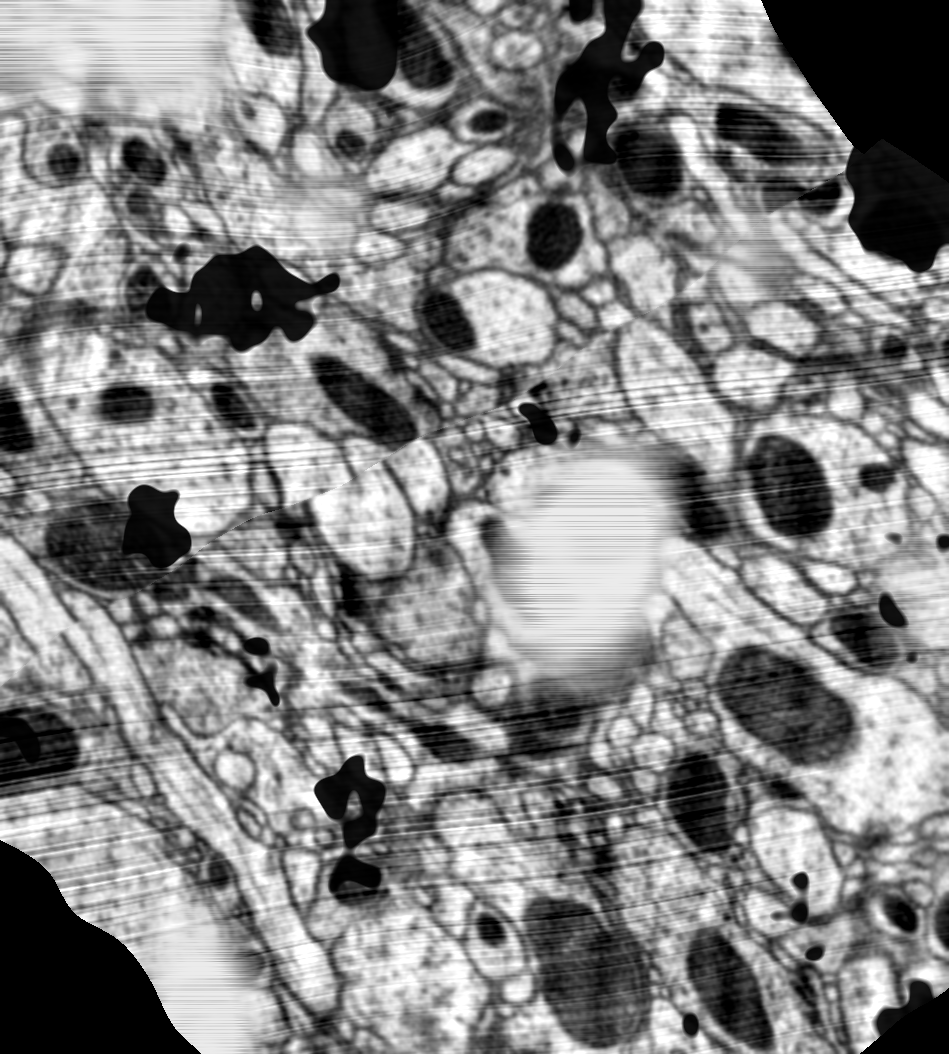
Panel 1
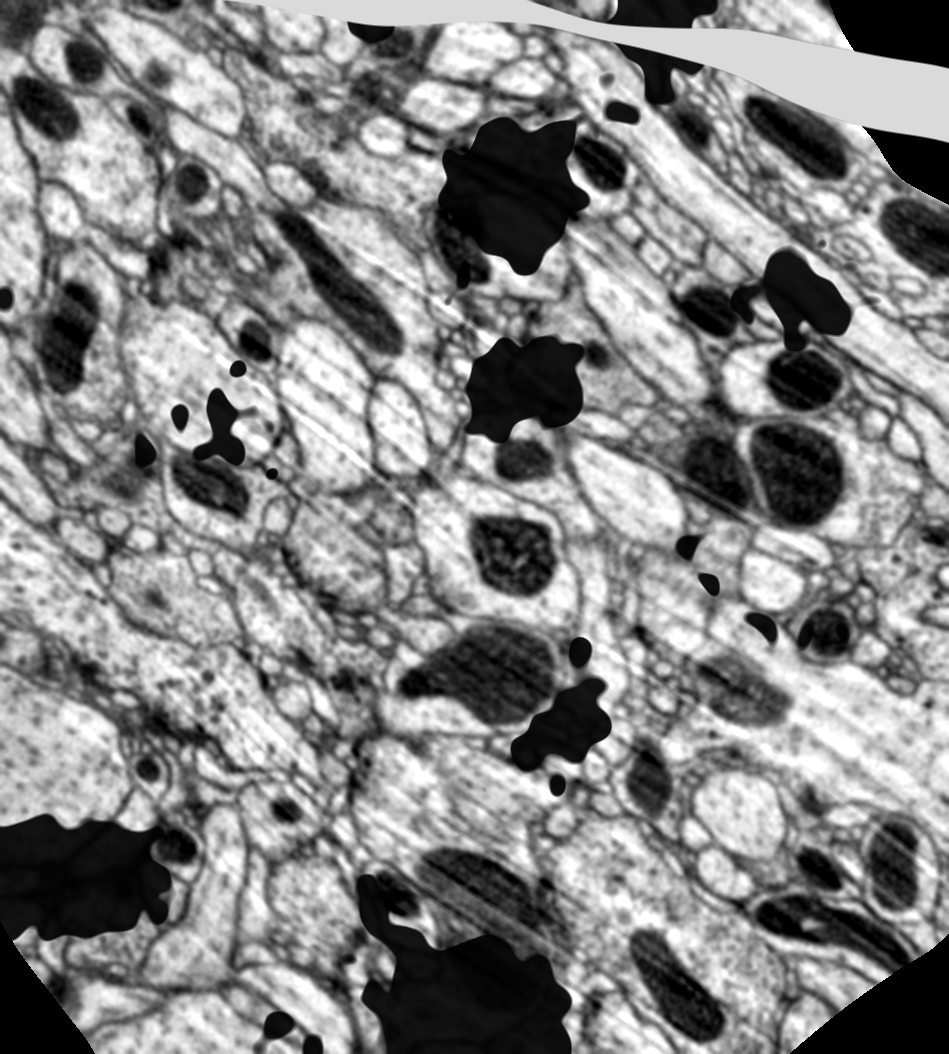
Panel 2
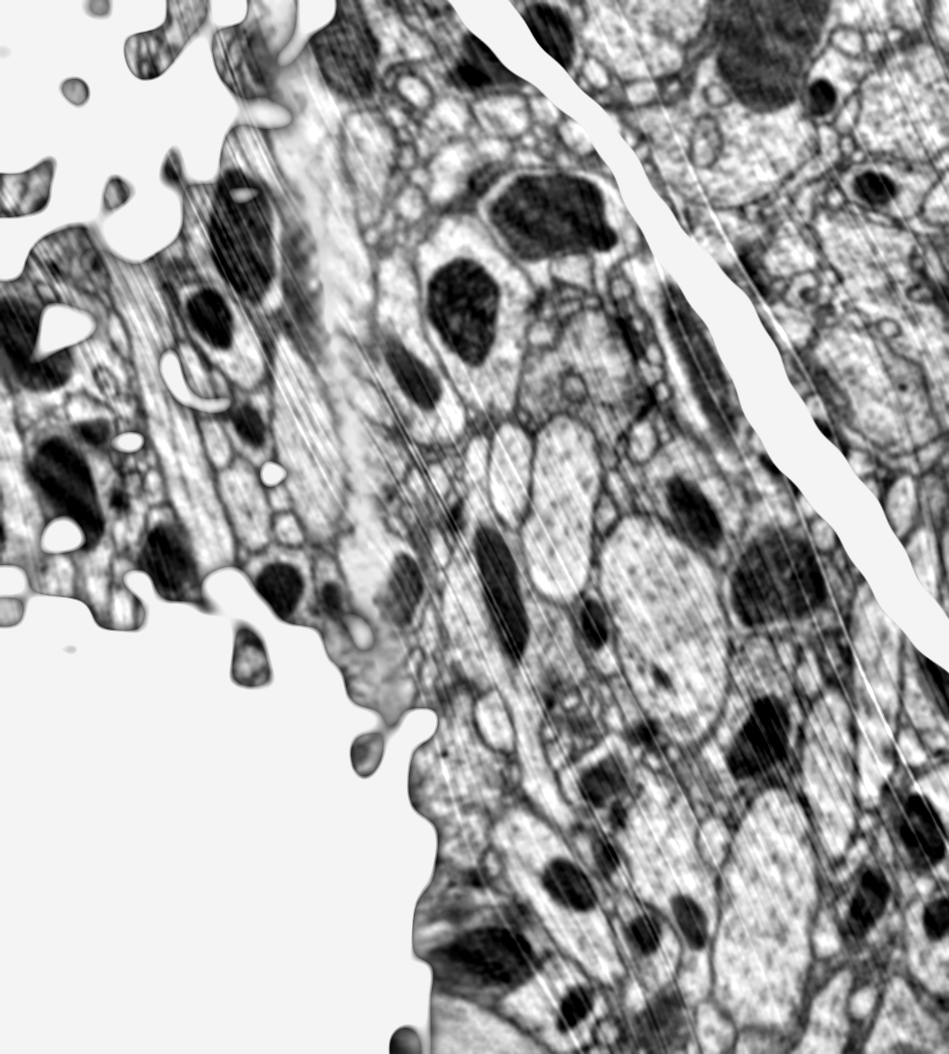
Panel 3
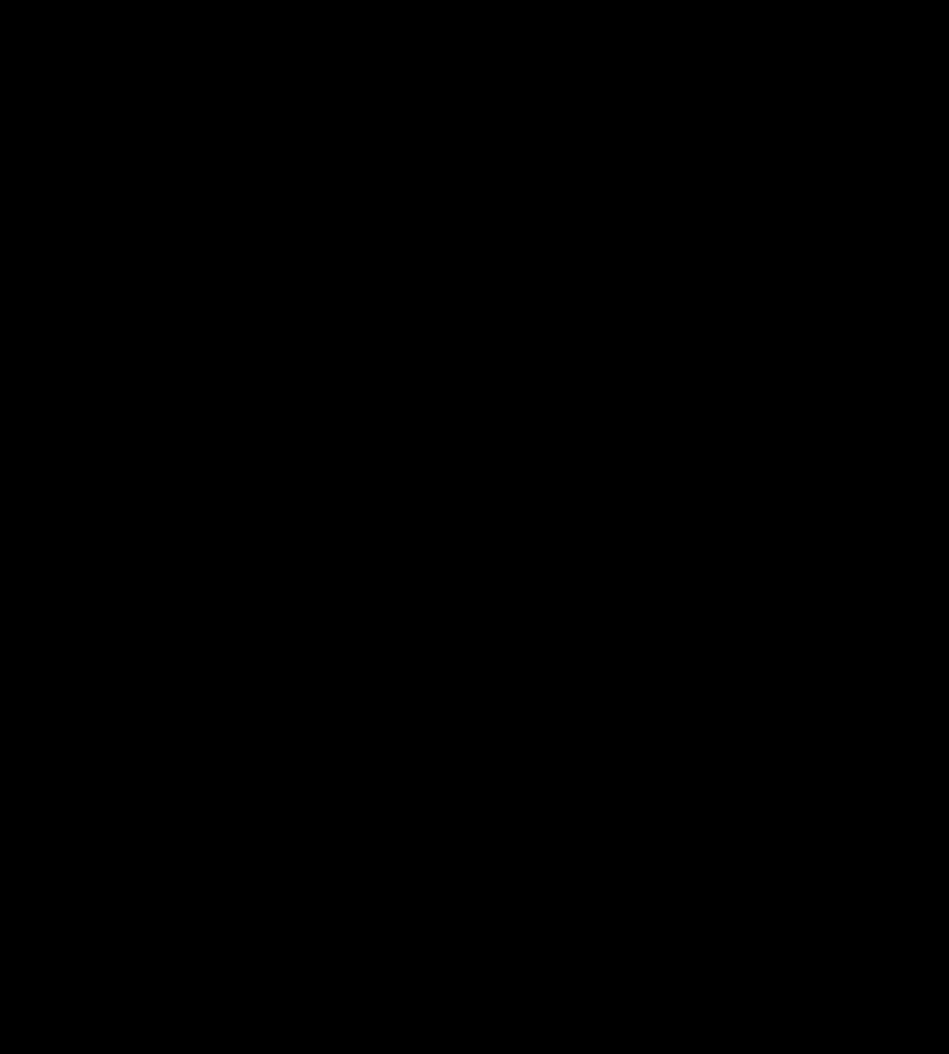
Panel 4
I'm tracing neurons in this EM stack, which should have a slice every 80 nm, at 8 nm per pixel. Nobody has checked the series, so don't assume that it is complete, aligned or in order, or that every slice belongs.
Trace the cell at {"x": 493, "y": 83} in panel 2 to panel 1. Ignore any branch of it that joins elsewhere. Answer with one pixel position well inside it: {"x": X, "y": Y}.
{"x": 483, "y": 164}

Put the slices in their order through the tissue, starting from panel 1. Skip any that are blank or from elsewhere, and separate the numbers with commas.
1, 3, 2

